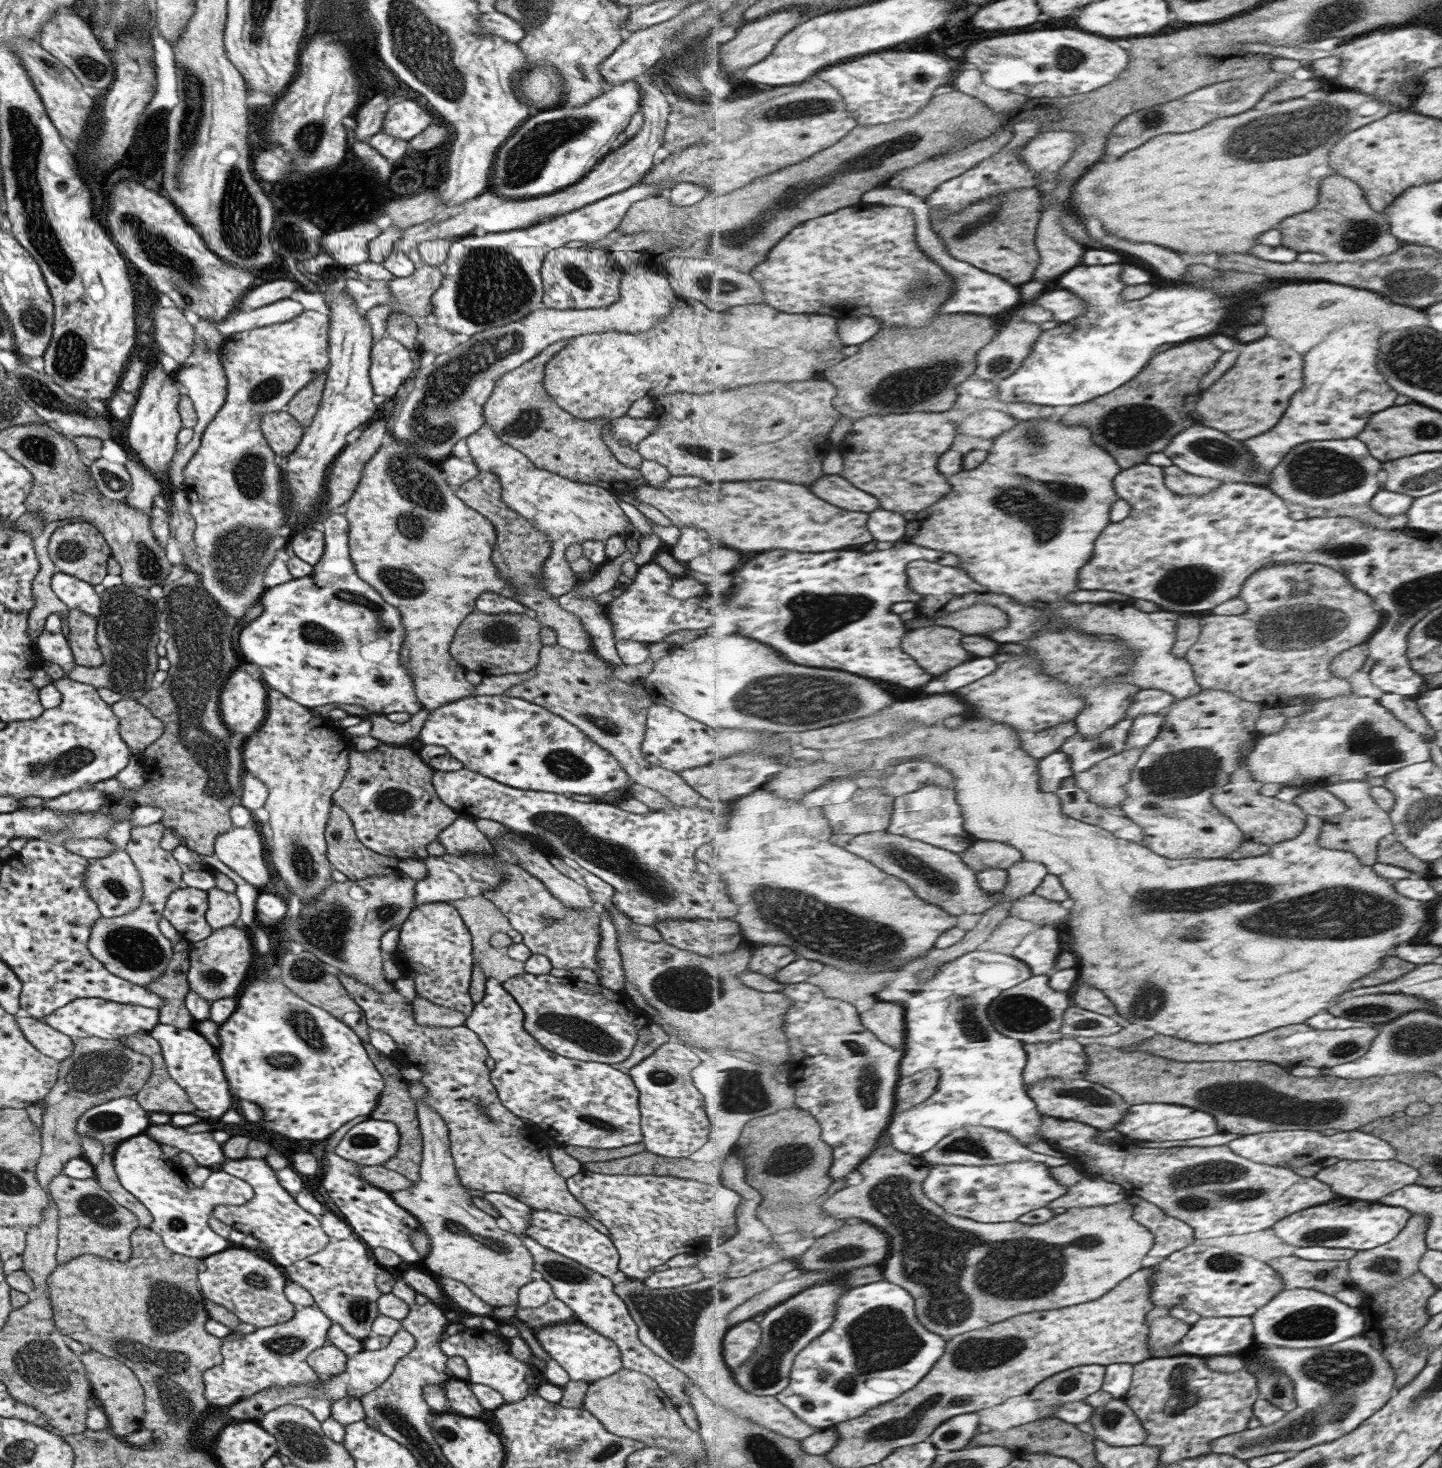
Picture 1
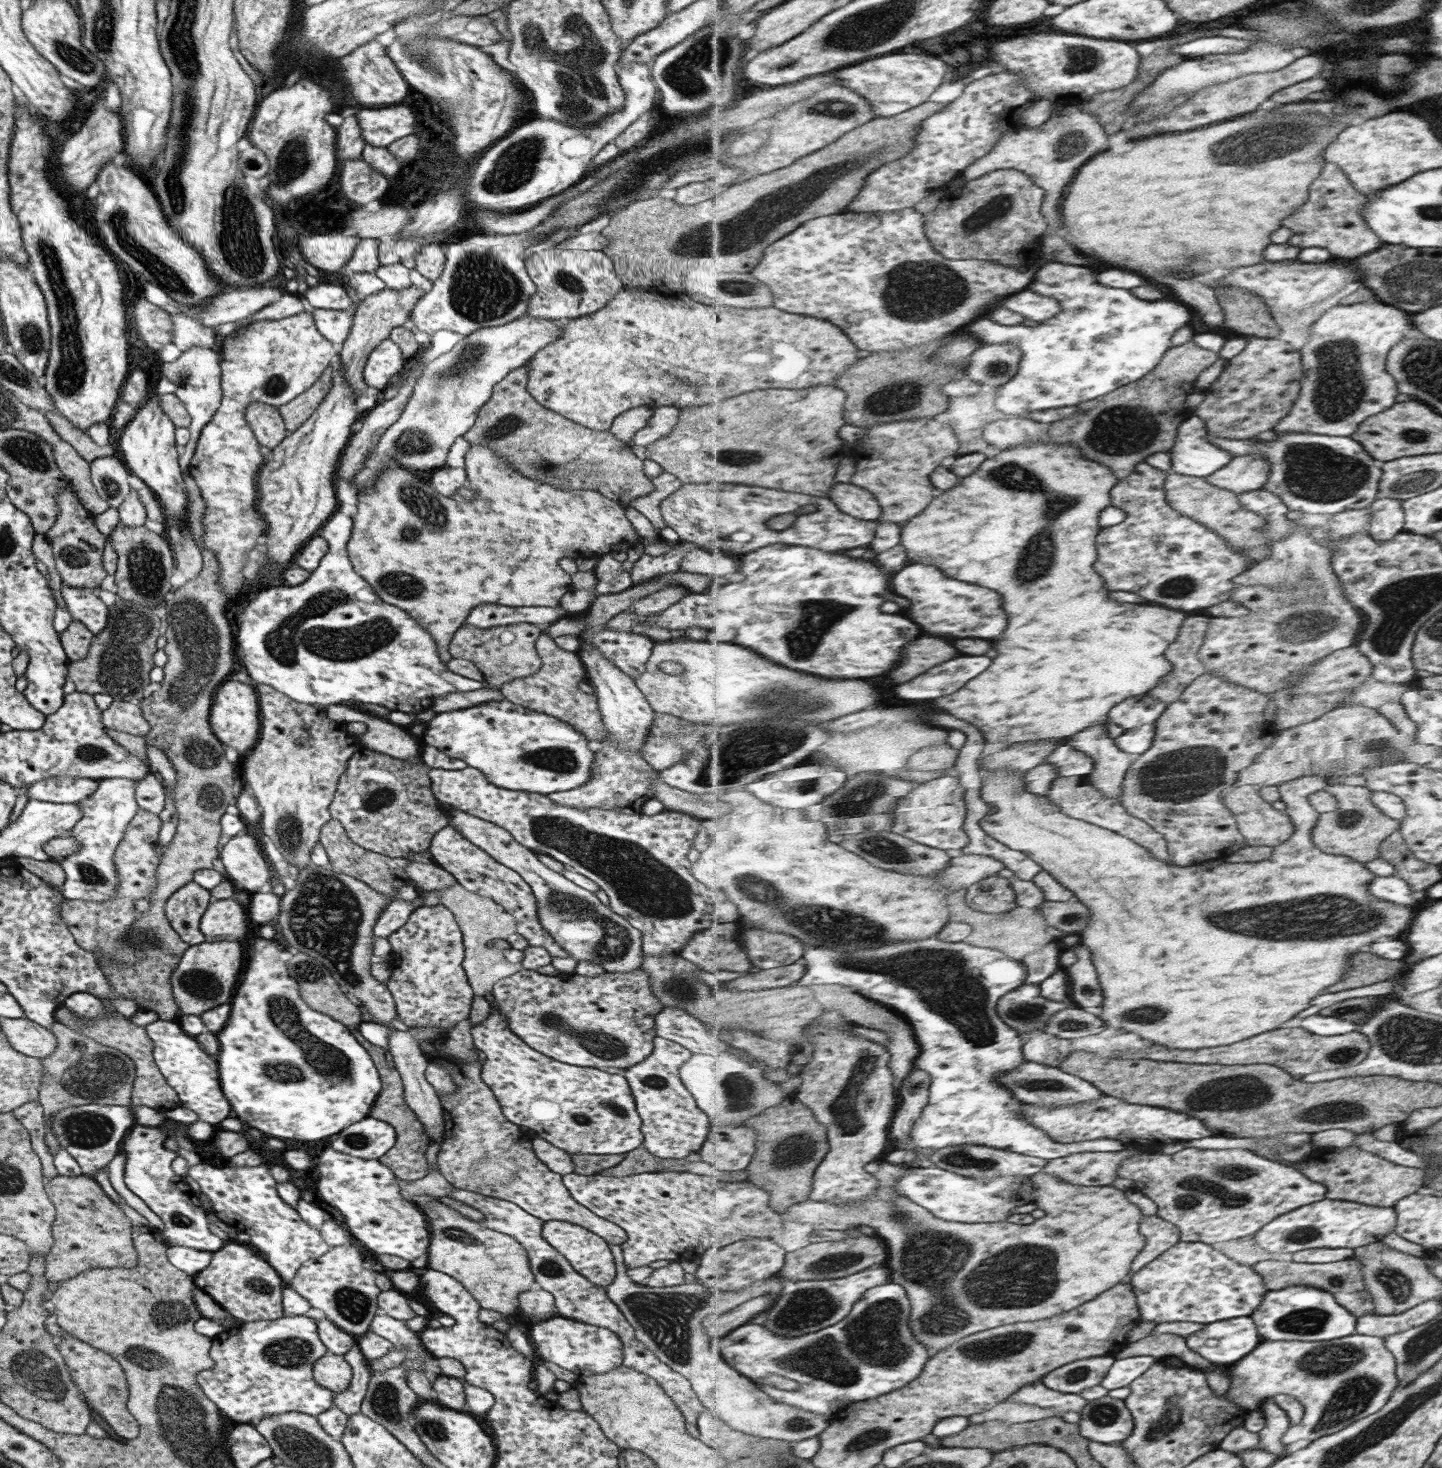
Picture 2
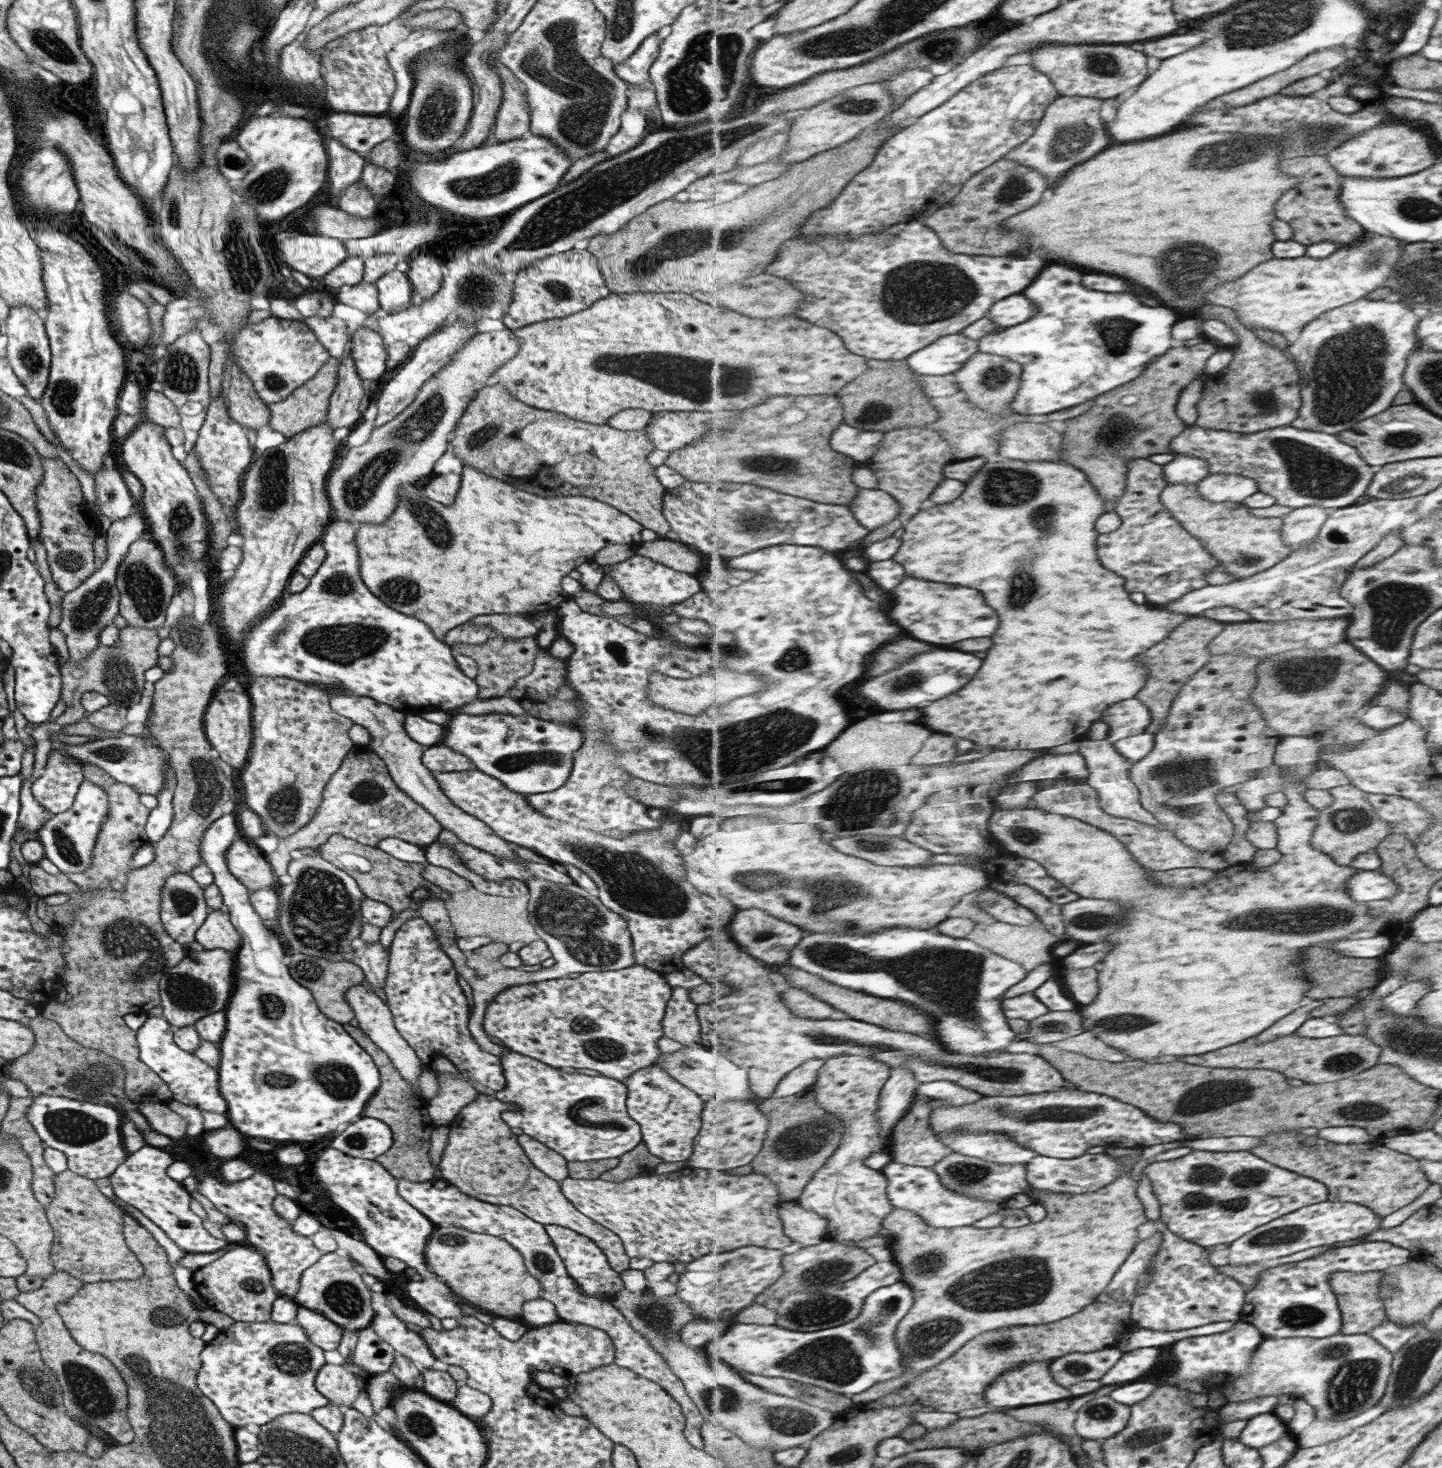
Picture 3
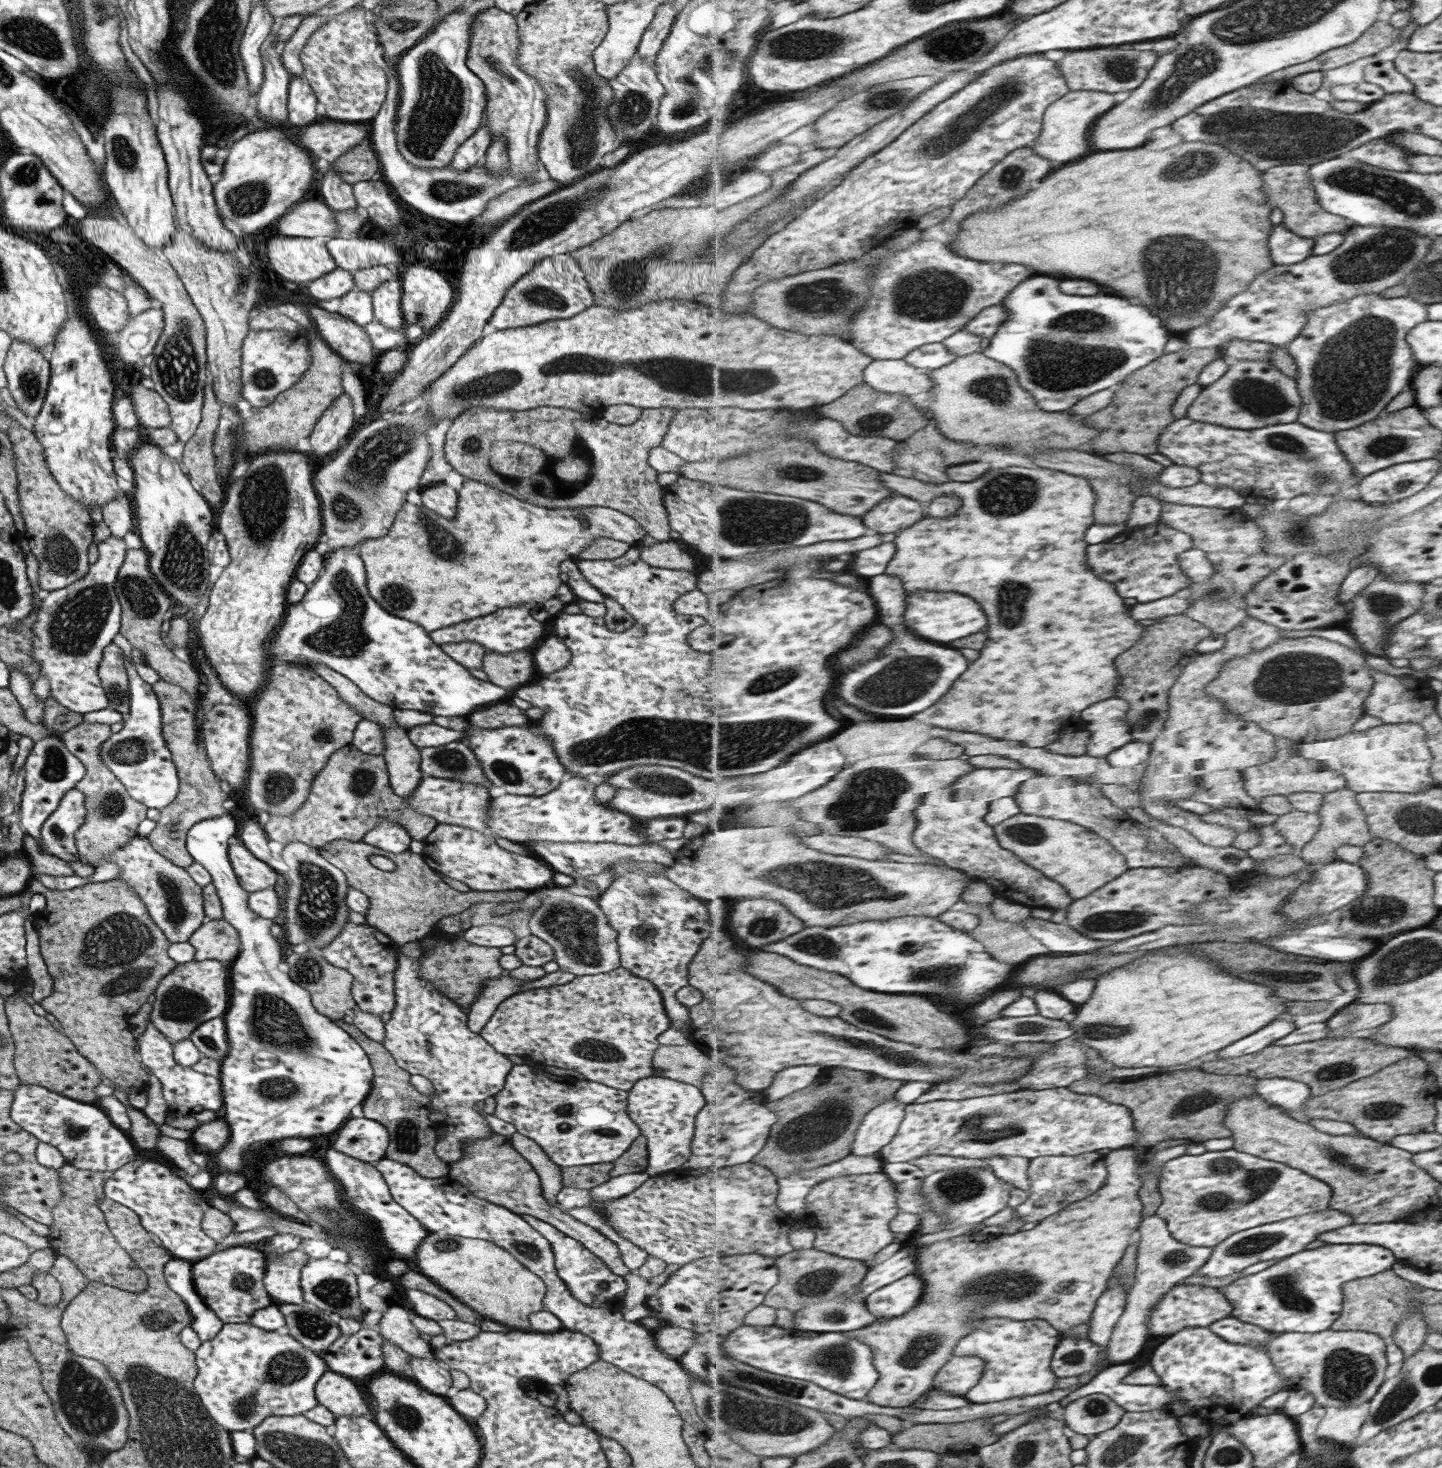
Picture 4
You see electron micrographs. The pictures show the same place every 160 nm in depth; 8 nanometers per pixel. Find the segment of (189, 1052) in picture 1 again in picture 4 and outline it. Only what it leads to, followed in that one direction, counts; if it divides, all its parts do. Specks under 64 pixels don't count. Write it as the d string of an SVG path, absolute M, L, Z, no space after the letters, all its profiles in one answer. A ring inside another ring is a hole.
M147 1020L145 1029L136 1038L141 1064L159 1080L161 1094L169 1112L193 1115L201 1110L217 1111L222 1105L220 1080L217 1077L197 1072L191 1067L182 1067L172 1058L172 1044ZM150 1157L134 1158L127 1164L120 1166L113 1171L111 1177L103 1183L104 1196L132 1210L140 1220L141 1226L161 1242L163 1247L171 1257L179 1260L191 1261L191 1259L203 1259L214 1252L216 1241L209 1238L200 1227L200 1220L205 1206L198 1193L187 1186L187 1178L178 1177L174 1173L174 1168L155 1161Z

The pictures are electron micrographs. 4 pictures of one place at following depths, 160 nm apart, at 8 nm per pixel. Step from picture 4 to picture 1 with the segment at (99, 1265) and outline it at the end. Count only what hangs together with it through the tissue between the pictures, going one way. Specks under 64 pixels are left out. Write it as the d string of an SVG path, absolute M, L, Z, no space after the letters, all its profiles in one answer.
M63 1174L57 1175L51 1179L48 1184L48 1191L54 1200L58 1212L58 1235L56 1236L56 1253L55 1260L59 1264L67 1264L77 1256L91 1255L99 1256L105 1260L115 1260L119 1262L129 1260L130 1251L130 1234L132 1230L138 1227L136 1216L126 1208L119 1206L108 1192L94 1178L77 1180L69 1178Z

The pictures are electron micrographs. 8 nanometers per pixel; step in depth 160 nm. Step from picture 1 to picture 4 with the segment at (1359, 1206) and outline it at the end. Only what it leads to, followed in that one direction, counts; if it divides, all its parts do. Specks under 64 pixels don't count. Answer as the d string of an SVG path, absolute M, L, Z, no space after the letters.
M1329 1208L1325 1211L1310 1212L1309 1215L1293 1217L1238 1232L1214 1247L1211 1259L1199 1270L1199 1276L1215 1279L1227 1278L1257 1264L1257 1262L1287 1259L1298 1252L1307 1250L1307 1246L1311 1242L1321 1239L1324 1232L1349 1226L1352 1222L1354 1222L1353 1215Z

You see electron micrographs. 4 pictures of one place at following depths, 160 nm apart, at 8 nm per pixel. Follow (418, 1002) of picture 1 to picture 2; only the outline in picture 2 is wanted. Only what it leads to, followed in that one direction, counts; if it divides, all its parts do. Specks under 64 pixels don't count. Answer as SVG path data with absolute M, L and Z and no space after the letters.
M409 1027L405 1030L392 1030L388 1036L387 1050L388 1055L395 1065L395 1070L400 1074L402 1080L402 1094L404 1095L405 1104L414 1112L416 1119L424 1126L429 1144L426 1146L424 1157L428 1166L438 1171L436 1167L436 1156L443 1138L443 1129L445 1121L443 1120L442 1108L439 1096L435 1089L425 1080L424 1070L428 1065L426 1055L419 1049L419 1041L432 1041L438 1038L440 1028L437 1027Z

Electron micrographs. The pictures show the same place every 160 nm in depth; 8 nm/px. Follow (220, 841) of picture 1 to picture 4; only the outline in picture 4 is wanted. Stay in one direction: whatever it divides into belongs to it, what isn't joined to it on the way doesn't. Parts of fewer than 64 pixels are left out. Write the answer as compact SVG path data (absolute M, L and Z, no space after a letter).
M239 842L228 846L227 856L239 886L248 893L272 888L277 873L252 856Z

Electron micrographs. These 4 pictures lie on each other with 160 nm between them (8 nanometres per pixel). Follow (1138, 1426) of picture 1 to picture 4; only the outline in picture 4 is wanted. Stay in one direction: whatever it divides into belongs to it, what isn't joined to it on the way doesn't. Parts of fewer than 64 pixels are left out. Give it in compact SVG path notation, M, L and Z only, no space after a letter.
M1089 1395L1071 1402L1065 1407L1065 1422L1079 1434L1095 1436L1115 1428L1127 1414L1109 1396Z

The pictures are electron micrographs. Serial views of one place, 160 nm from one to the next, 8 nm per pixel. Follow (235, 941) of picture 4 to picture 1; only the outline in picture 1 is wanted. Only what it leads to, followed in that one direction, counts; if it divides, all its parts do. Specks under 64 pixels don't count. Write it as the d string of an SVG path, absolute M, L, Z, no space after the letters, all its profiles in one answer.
M217 887L206 890L207 908L205 924L213 929L233 926L240 914L240 904L235 893Z

